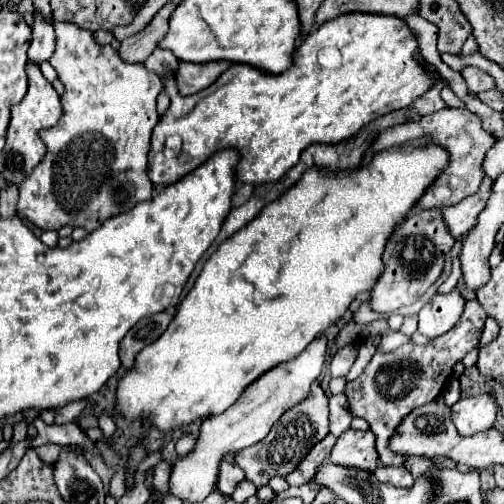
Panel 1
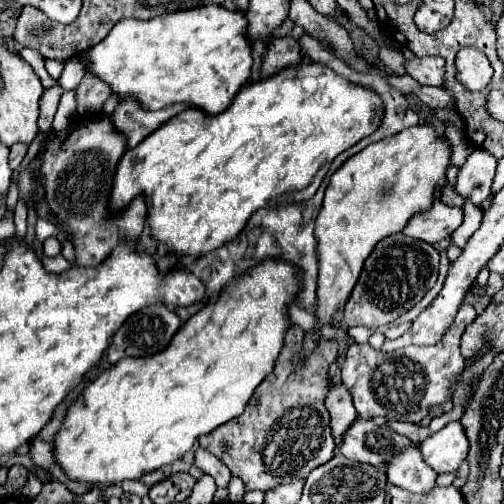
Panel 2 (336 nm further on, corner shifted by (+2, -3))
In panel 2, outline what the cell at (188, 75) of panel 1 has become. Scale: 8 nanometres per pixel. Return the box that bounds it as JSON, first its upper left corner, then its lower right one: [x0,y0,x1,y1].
[112,100,186,150]

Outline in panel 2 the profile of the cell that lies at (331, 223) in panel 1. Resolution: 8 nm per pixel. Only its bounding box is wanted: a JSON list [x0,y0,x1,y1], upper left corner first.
[54,260,300,486]

